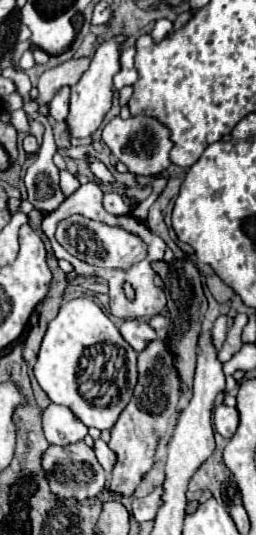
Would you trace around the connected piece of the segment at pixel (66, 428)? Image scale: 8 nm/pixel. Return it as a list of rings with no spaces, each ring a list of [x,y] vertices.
[[[51,403],[43,411],[43,431],[51,445],[61,447],[83,441],[83,437],[87,435],[87,427],[81,425],[81,421],[77,421],[73,413],[69,413],[69,409],[55,403]]]

